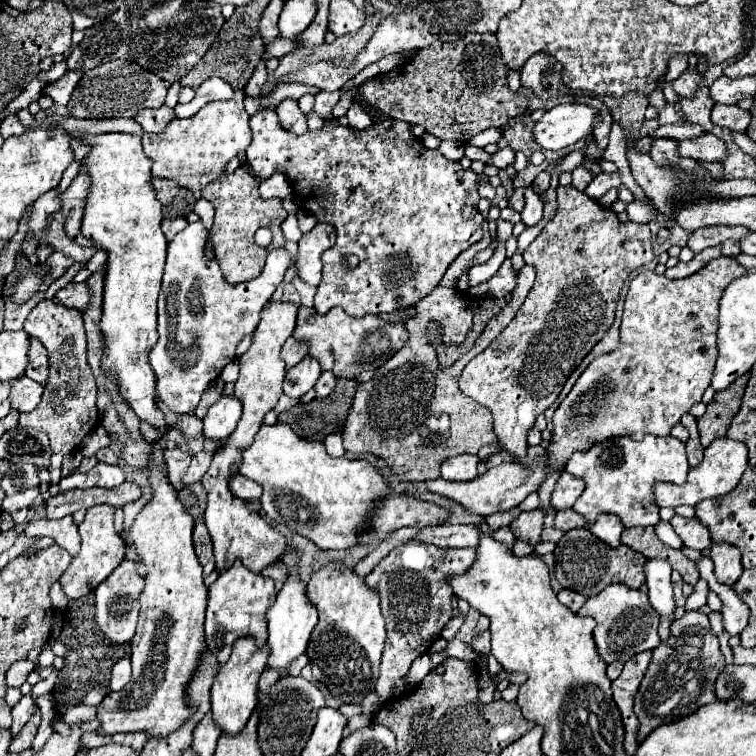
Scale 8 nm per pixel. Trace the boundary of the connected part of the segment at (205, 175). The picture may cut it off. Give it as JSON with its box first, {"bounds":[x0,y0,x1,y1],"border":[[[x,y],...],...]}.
{"bounds":[144,91,252,191],"border":[[[236,91],[230,101],[208,103],[194,117],[172,119],[164,131],[156,135],[144,135],[144,155],[152,159],[154,177],[178,181],[178,185],[188,187],[190,191],[202,191],[210,181],[218,179],[226,171],[228,161],[236,157],[238,151],[244,151],[252,141],[248,127],[250,115],[244,111],[242,99],[244,91]]]}

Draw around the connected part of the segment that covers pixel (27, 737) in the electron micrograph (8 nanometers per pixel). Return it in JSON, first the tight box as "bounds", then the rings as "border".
{"bounds":[10,713,40,753],"border":[[[34,713],[34,715],[30,717],[30,721],[24,725],[22,733],[20,733],[16,739],[12,739],[10,751],[12,751],[12,753],[20,753],[20,751],[24,751],[24,749],[30,749],[34,737],[36,737],[38,725],[40,725],[40,713]]]}

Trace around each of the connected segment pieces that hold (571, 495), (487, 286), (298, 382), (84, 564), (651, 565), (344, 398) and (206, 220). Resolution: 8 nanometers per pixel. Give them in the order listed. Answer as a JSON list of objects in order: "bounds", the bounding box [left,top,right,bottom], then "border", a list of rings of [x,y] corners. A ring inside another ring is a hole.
[{"bounds":[550,473,584,511],"border":[[[562,473],[560,479],[556,481],[556,487],[550,495],[550,505],[556,511],[568,509],[574,505],[574,501],[582,495],[584,491],[584,481],[578,481],[576,477],[570,477],[570,473]]]},{"bounds":[472,259,518,297],"border":[[[506,259],[502,263],[502,267],[498,269],[498,273],[488,279],[488,283],[476,285],[472,289],[472,295],[486,295],[486,297],[506,297],[512,293],[512,289],[516,287],[516,277],[518,273],[512,269],[510,259]]]},{"bounds":[284,355,322,399],"border":[[[306,355],[304,359],[300,359],[288,373],[286,373],[286,379],[284,379],[284,393],[292,399],[300,399],[304,393],[308,393],[318,377],[320,377],[322,369],[320,369],[320,363]]]},{"bounds":[60,505,126,601],"border":[[[98,505],[94,509],[88,509],[86,519],[82,521],[82,525],[78,529],[80,529],[80,537],[82,537],[82,549],[72,559],[72,563],[64,571],[64,575],[60,577],[60,585],[66,593],[66,597],[72,601],[94,591],[96,585],[100,585],[114,571],[114,565],[118,565],[118,561],[124,559],[124,547],[126,547],[126,543],[118,535],[118,531],[114,529],[114,509],[110,505]]]},{"bounds":[646,559,674,623],"border":[[[648,559],[646,563],[646,585],[648,585],[648,597],[652,607],[666,617],[670,623],[674,621],[674,591],[670,581],[670,565],[662,559]]]},{"bounds":[278,379,356,441],"border":[[[338,379],[334,391],[324,399],[314,399],[310,405],[296,405],[278,415],[280,423],[288,423],[296,435],[308,441],[324,441],[336,429],[342,429],[356,393],[356,379]]]},{"bounds":[194,199,214,231],"border":[[[200,199],[200,201],[196,203],[194,211],[200,215],[204,227],[210,231],[210,227],[212,227],[212,219],[214,219],[214,207],[212,207],[212,203],[208,203],[206,199]]]}]

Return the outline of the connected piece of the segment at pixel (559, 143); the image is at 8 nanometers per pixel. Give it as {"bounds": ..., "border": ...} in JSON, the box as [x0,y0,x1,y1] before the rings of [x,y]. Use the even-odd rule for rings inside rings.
{"bounds":[534,103,598,149],"border":[[[562,103],[552,107],[534,125],[534,141],[542,149],[564,149],[574,139],[586,137],[598,121],[592,107],[580,103]]]}

